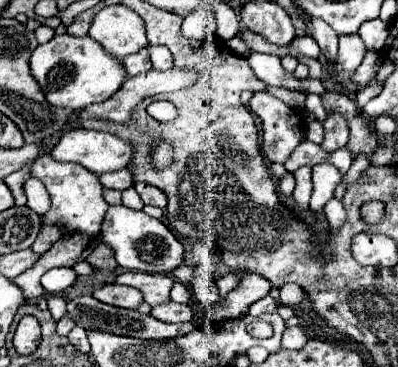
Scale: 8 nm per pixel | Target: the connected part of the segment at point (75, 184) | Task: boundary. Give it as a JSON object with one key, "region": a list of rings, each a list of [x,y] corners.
{"region":[[[49,156],[47,158],[41,158],[41,166],[47,166],[49,168],[33,168],[33,176],[39,178],[49,196],[51,196],[51,208],[49,212],[43,216],[43,222],[45,224],[63,224],[67,228],[67,232],[83,232],[83,234],[89,234],[89,236],[97,236],[101,232],[101,222],[103,222],[103,216],[109,208],[109,204],[105,202],[103,198],[103,186],[99,182],[99,178],[85,170],[81,164],[73,164],[73,162],[57,162]]]}

